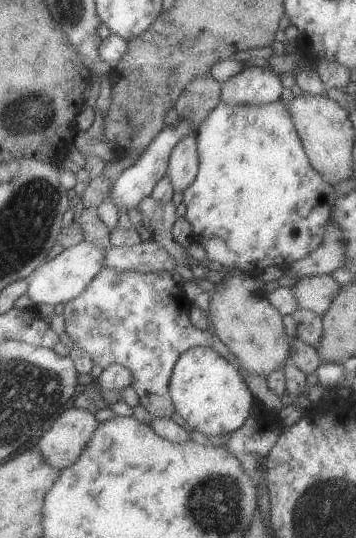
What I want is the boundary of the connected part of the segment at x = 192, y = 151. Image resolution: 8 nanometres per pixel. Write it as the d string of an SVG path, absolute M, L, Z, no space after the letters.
M196 133L187 134L179 140L171 151L167 175L175 192L189 188L199 168L199 150Z

